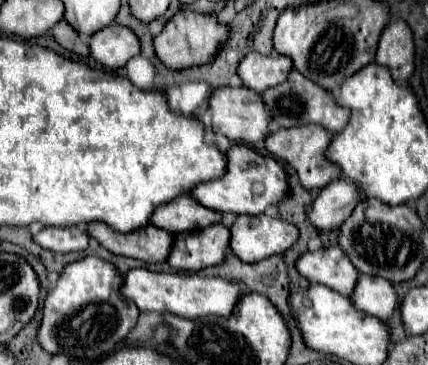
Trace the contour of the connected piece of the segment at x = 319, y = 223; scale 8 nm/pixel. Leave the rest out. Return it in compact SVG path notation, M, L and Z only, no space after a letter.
M344 178L334 180L334 182L330 182L328 186L324 186L324 188L314 196L312 206L308 206L308 222L310 222L314 228L318 228L320 232L324 232L324 230L336 230L336 228L340 228L340 224L348 218L348 214L352 214L358 198L360 198L358 186L356 186L352 180L348 180L348 182L346 182Z

